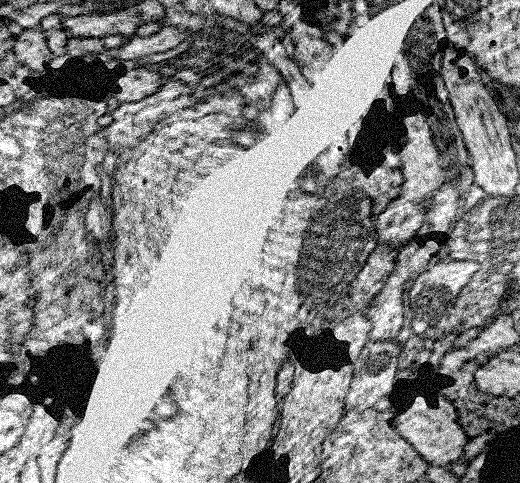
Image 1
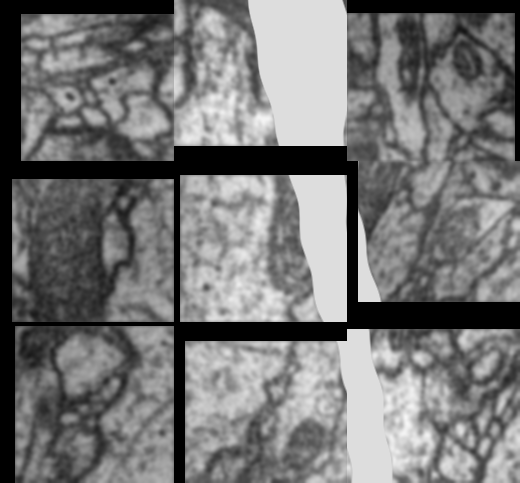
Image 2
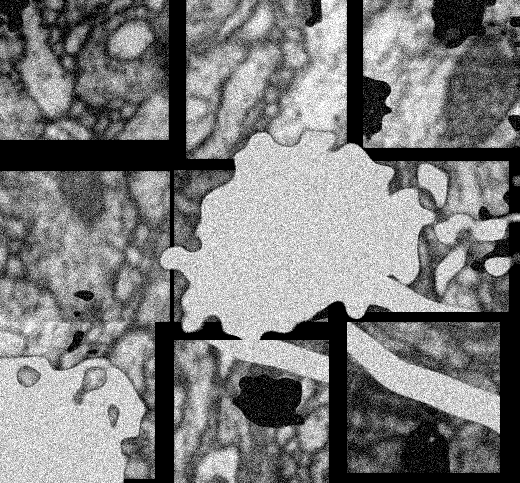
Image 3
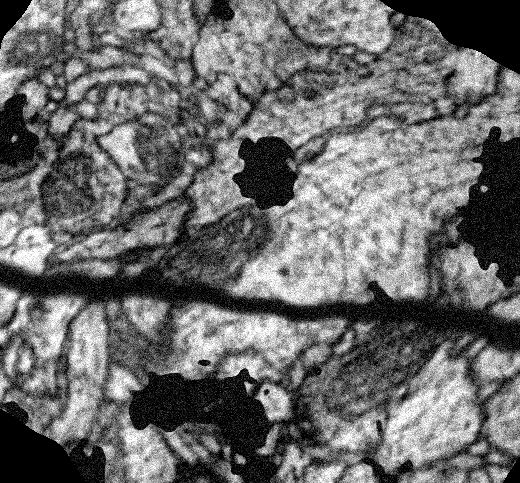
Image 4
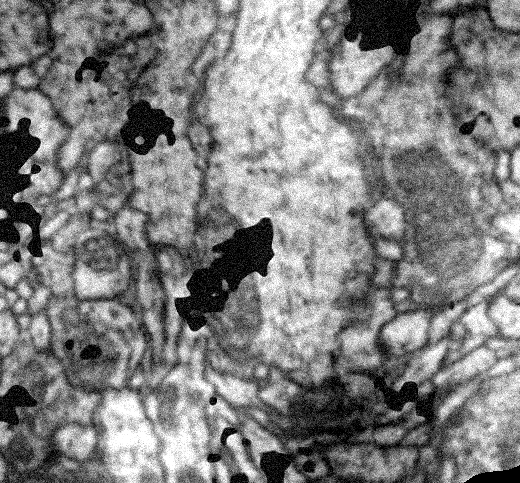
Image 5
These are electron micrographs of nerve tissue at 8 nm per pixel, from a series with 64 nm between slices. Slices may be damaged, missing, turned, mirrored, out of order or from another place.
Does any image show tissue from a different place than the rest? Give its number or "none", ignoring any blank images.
none

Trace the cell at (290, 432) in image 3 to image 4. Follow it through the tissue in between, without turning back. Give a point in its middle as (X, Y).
(85, 107)

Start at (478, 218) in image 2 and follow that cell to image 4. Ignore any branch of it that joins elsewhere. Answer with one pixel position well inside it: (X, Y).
(143, 152)

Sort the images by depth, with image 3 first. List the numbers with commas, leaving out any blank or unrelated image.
3, 1, 5, 4, 2

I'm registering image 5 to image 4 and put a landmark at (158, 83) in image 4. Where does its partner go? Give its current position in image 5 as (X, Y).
(61, 220)

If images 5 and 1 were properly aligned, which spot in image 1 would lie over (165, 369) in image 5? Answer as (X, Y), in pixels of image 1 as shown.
(446, 190)

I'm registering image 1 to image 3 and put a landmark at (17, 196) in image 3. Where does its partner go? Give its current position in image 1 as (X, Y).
(4, 152)

